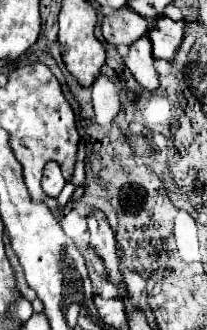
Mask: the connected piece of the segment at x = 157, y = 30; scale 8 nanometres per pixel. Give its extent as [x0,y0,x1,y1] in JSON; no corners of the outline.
[149,16,185,60]

